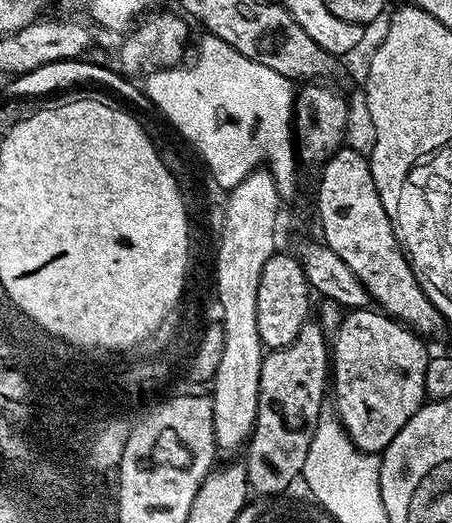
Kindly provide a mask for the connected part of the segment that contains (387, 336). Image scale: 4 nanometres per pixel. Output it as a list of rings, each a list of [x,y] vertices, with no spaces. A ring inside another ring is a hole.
[[[359,308],[343,315],[342,325],[332,336],[332,401],[339,420],[346,427],[350,440],[360,452],[381,454],[400,434],[402,427],[413,418],[426,400],[424,370],[431,353],[426,352],[423,337],[397,320],[378,310]]]

